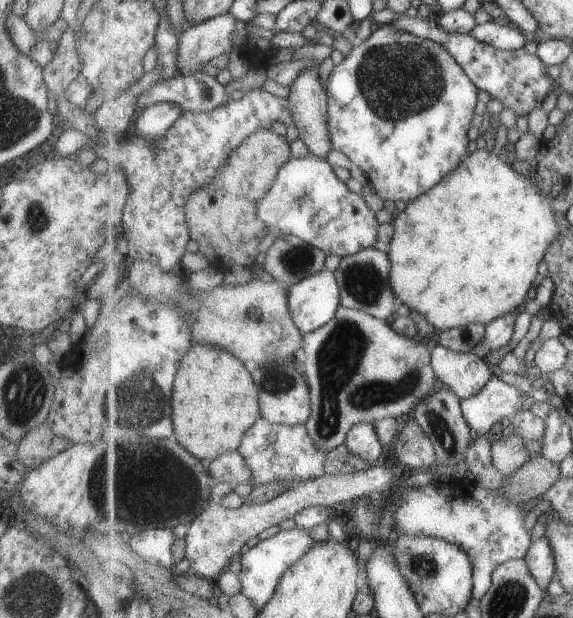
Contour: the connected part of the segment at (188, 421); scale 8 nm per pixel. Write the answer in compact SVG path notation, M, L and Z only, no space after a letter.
M195 342L191 351L182 359L175 389L175 427L179 441L208 465L230 451L237 451L246 433L263 417L262 395L254 374L245 368L245 362L231 352L213 344Z

